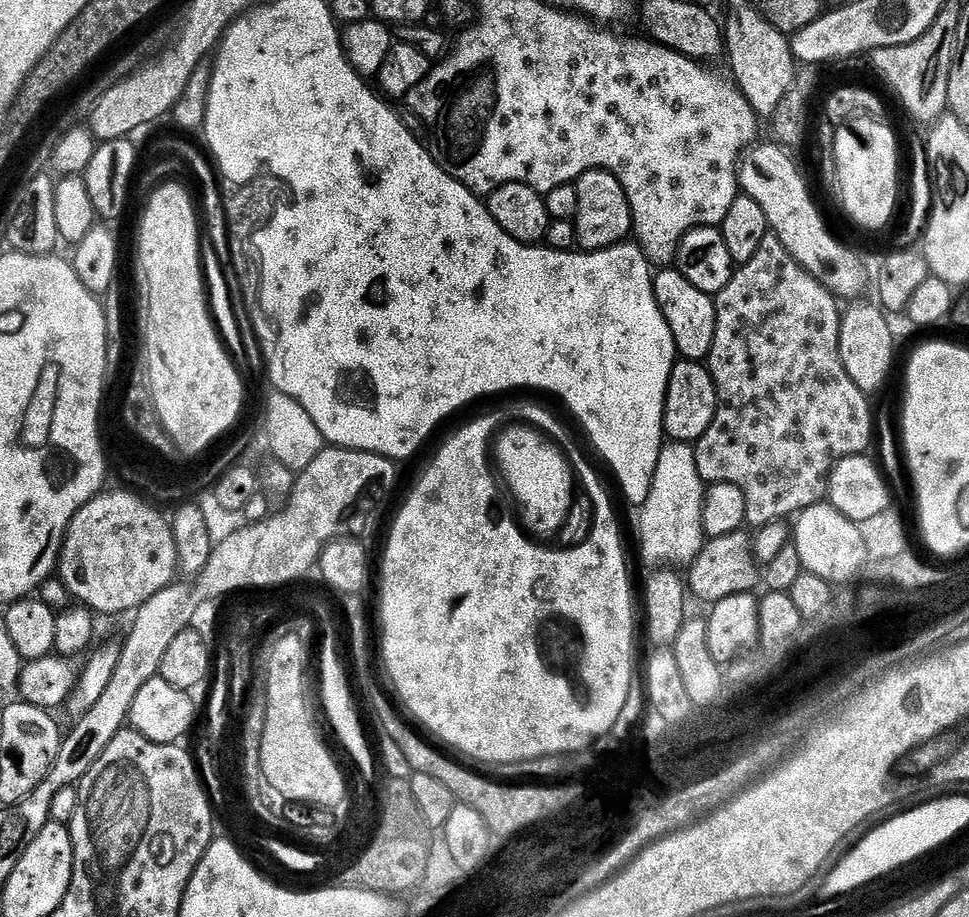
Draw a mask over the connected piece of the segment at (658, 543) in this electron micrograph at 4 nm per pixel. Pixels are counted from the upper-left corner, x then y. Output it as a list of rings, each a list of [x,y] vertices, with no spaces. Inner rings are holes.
[[[665,443],[650,494],[639,509],[640,544],[652,566],[691,565],[706,543],[704,534],[704,498],[706,485],[700,479],[696,465],[696,449],[691,443]]]

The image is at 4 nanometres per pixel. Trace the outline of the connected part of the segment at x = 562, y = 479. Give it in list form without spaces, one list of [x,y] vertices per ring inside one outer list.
[[[513,420],[502,422],[492,432],[492,456],[486,460],[488,474],[494,485],[502,486],[507,480],[508,486],[516,498],[515,514],[527,512],[538,532],[534,534],[535,541],[551,543],[556,535],[565,527],[563,518],[565,509],[569,508],[568,501],[574,497],[572,491],[573,469],[566,456],[559,452],[548,441],[545,434],[538,434],[527,426]]]

